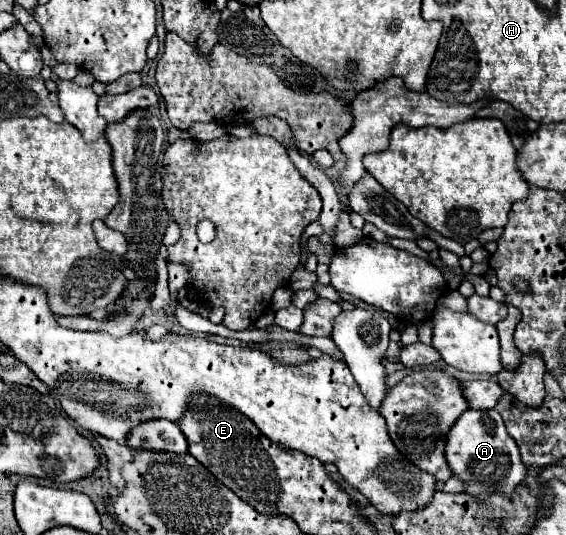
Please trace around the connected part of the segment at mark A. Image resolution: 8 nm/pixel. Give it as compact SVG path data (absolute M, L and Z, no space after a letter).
M467 409L447 435L445 457L451 471L467 485L465 493L475 499L485 499L491 493L513 493L513 489L525 479L527 467L521 461L517 443L509 437L501 415L495 409L475 411Z

